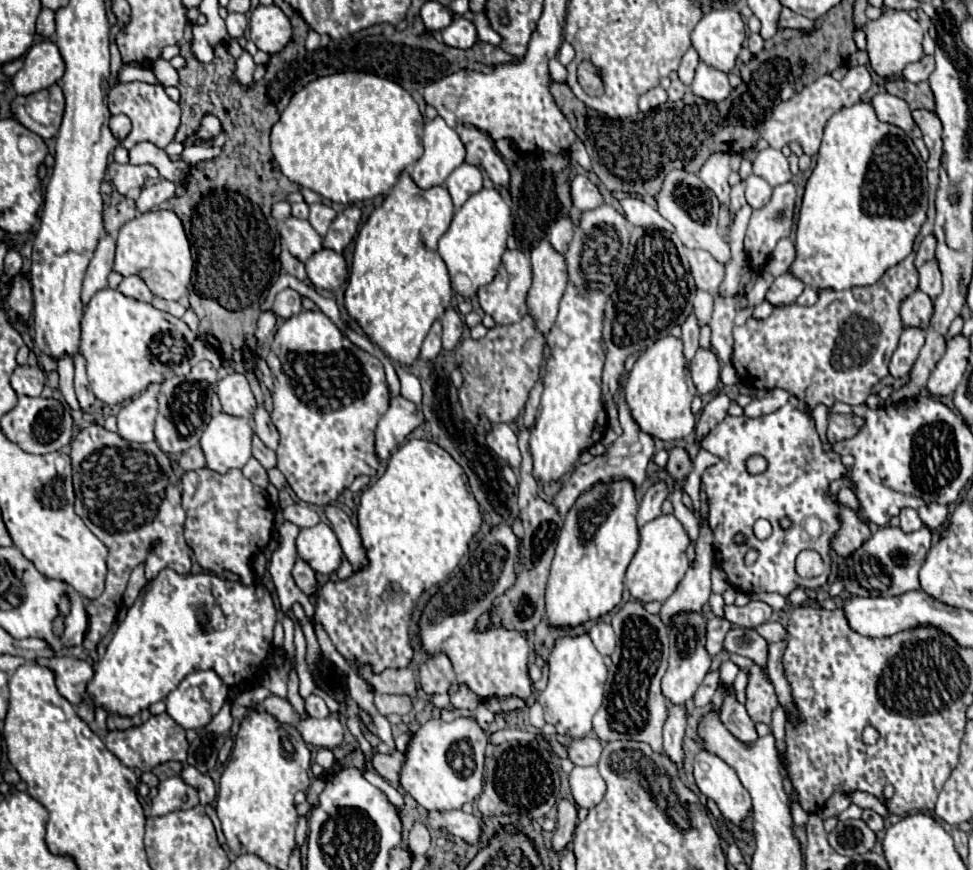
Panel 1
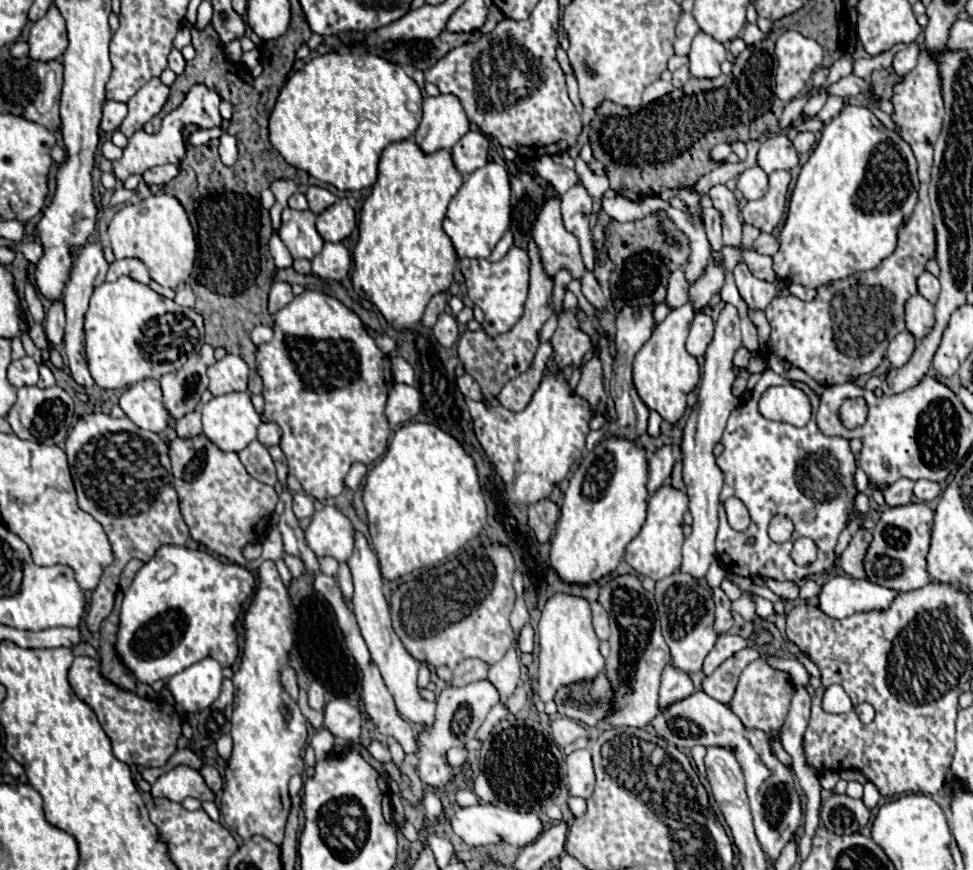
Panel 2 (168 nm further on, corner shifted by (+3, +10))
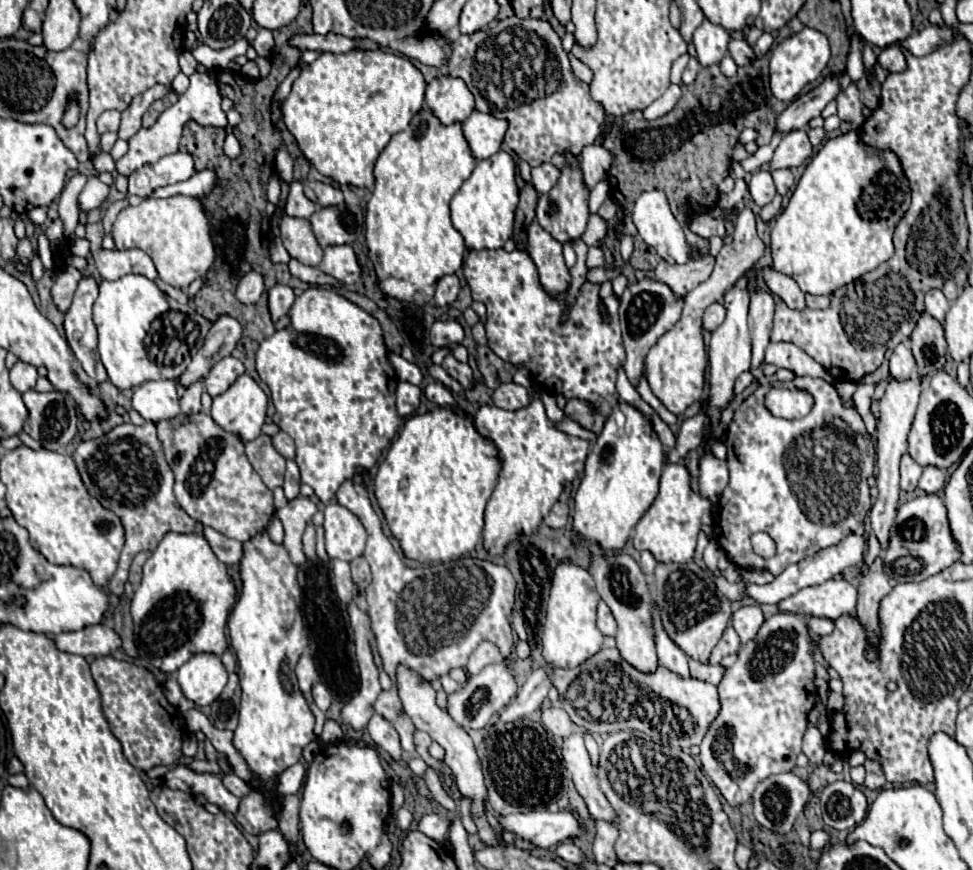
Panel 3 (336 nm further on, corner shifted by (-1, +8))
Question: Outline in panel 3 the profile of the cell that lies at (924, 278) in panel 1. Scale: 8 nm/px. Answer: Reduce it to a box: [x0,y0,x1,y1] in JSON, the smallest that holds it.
[924,288,950,322]

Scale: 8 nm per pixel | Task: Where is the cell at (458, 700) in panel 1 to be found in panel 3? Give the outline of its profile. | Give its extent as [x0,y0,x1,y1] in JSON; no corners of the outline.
[466,642,504,674]

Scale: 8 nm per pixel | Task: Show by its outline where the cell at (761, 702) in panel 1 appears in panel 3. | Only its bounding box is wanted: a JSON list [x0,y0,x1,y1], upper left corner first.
[700,612,816,808]

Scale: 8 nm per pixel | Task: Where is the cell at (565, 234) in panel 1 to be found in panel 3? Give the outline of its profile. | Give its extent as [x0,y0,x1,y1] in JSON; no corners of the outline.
[580,144,612,190]

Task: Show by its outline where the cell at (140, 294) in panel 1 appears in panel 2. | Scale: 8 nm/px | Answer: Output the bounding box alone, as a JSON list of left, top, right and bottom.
[106,258,150,284]

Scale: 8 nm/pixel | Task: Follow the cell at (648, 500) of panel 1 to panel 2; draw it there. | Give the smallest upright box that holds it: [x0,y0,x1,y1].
[648,444,682,494]

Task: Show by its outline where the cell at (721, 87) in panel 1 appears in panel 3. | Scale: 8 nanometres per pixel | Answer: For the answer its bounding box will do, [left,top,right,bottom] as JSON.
[694,20,730,68]

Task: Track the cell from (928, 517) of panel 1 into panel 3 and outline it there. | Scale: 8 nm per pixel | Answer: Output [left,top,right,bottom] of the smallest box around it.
[918,466,946,494]

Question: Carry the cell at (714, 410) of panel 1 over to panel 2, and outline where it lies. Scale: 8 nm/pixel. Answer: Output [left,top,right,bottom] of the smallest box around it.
[682,304,742,580]

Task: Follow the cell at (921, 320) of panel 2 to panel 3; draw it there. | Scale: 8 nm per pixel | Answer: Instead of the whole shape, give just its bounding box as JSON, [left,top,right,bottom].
[912,312,946,376]

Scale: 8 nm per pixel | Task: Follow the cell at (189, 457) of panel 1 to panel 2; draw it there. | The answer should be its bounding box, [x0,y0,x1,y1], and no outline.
[174,410,202,436]

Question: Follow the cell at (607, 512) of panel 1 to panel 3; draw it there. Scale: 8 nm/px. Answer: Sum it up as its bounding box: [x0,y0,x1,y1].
[572,402,664,552]

